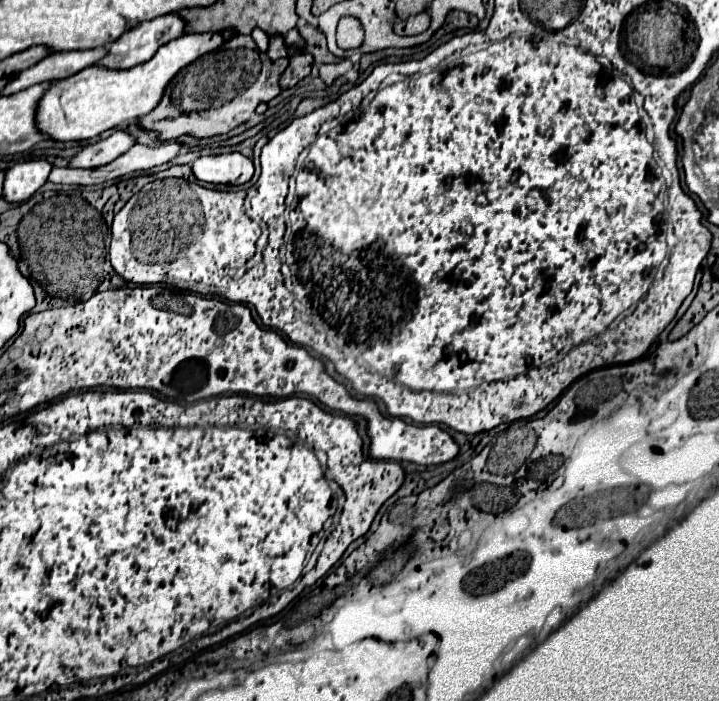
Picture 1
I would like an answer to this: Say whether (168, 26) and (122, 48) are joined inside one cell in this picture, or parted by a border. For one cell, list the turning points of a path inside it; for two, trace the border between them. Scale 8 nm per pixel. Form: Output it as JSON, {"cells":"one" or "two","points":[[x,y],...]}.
{"cells":"one","points":[[144,28]]}

